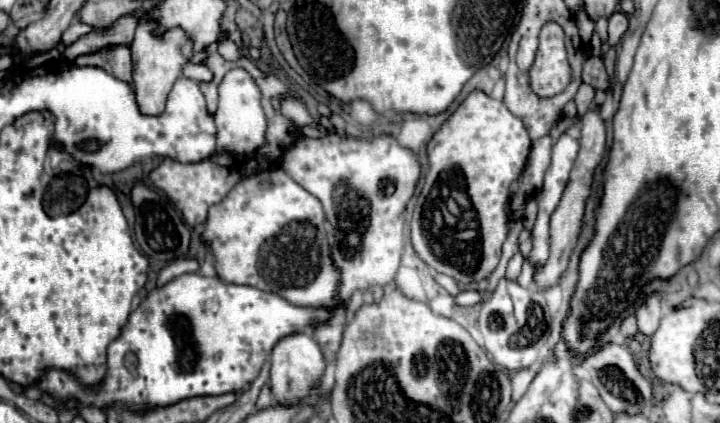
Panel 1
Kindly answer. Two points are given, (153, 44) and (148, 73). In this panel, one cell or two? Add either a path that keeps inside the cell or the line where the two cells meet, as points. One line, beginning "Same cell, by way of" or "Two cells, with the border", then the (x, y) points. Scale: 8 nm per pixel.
Same cell, by way of (147, 58)

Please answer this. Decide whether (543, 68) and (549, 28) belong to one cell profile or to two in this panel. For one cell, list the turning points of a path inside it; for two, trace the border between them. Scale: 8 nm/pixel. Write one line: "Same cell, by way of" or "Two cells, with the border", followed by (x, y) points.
Same cell, by way of (542, 41)

